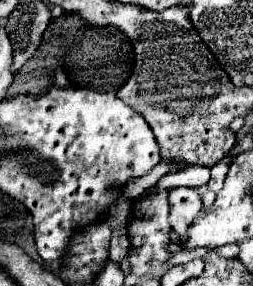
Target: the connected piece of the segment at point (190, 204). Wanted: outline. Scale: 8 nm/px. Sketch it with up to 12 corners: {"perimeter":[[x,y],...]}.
{"perimeter":[[171,188],[169,224],[185,236],[201,212],[195,188]]}

